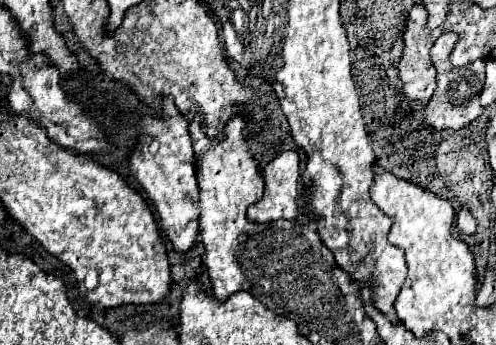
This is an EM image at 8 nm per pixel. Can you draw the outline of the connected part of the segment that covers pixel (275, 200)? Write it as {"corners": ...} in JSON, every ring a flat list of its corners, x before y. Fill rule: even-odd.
{"corners":[[282,151,278,153,262,171,266,187,264,195,258,203,248,207,248,219,256,223,268,223,276,219,296,219,300,213,300,199,304,195,304,183,302,183,302,173,300,173,300,157,296,151]]}

